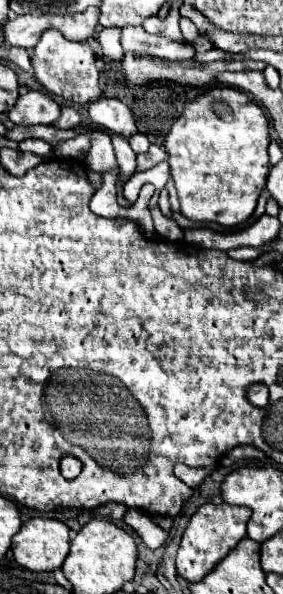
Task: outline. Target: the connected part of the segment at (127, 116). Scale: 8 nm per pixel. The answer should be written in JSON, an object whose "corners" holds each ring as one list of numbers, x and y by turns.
{"corners":[[101,97,101,99,93,101,89,107,89,117,91,117,93,125,107,129,111,135,117,133,117,135,123,135,125,139,129,139,131,135,139,133,131,109,119,99]]}

